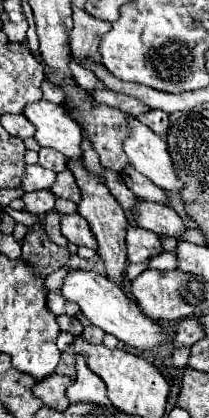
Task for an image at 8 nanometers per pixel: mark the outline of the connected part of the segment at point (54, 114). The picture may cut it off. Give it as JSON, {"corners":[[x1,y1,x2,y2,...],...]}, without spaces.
{"corners":[[41,99,25,107,25,117,37,127,35,139,41,147,57,149,67,159,81,159,81,127,65,115,61,105]]}

